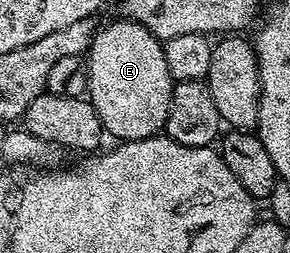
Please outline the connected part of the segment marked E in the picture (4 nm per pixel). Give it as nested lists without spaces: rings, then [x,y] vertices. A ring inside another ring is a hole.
[[[126,17],[116,19],[116,37],[124,37],[124,41],[116,41],[120,49],[96,49],[96,44],[86,54],[88,62],[88,100],[98,112],[99,121],[108,134],[116,141],[137,141],[159,134],[166,126],[169,105],[172,102],[174,82],[166,64],[163,44],[147,29],[130,21]]]

